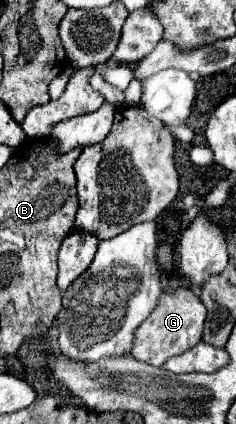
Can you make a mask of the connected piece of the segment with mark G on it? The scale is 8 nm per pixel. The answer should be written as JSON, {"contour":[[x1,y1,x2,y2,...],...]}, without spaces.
{"contour":[[177,288,173,292,163,292,157,308,149,314,149,318,135,330,131,356,135,360,147,362,151,366,163,366,169,358,183,354,201,342,205,322,205,306,199,296,189,288]]}

